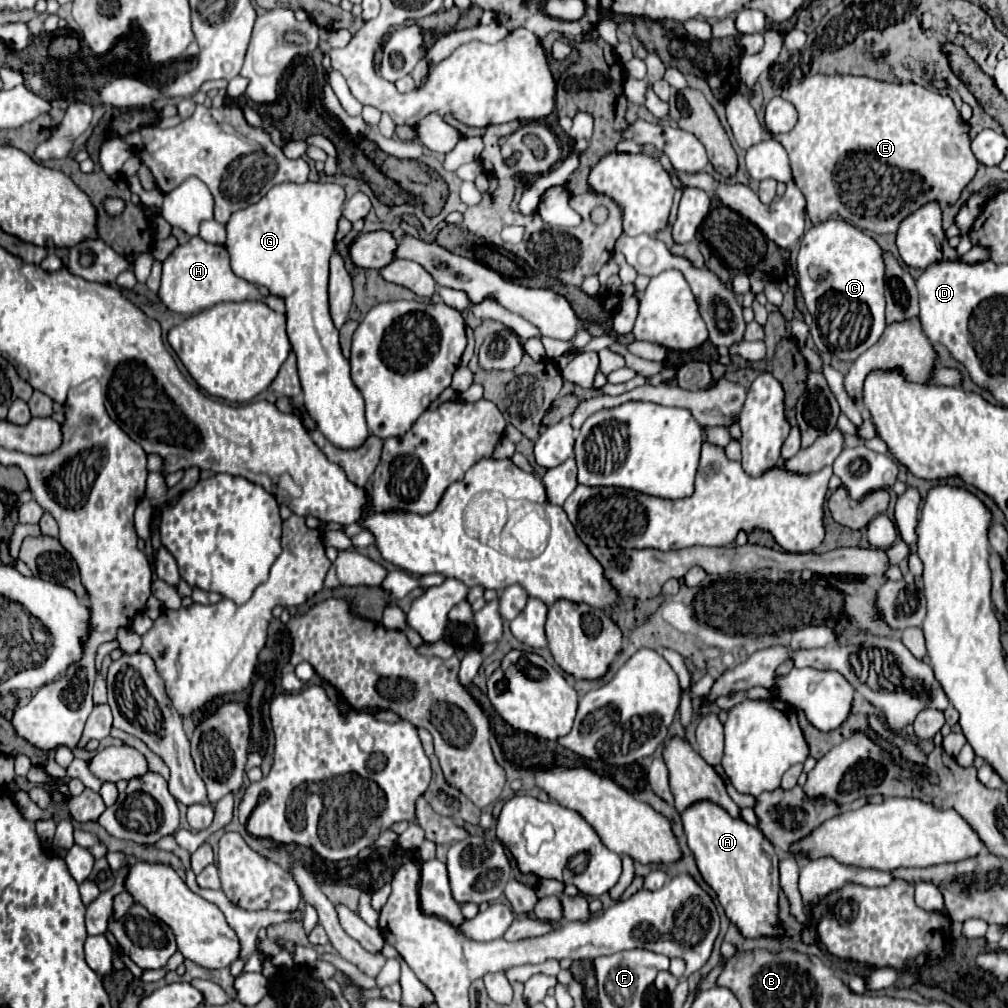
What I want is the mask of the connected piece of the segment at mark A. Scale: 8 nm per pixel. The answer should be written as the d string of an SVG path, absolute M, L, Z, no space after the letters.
M696 801L680 817L698 869L716 891L728 919L738 925L744 937L782 935L778 929L778 855L764 833L742 819L730 817L714 801Z

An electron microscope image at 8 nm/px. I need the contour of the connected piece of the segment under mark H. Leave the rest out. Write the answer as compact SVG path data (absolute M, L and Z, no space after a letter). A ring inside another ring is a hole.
M190 237L188 243L178 245L162 263L162 279L158 289L160 301L174 313L194 315L220 301L246 301L258 299L258 287L234 275L230 269L228 251L222 245L212 245L200 237Z

